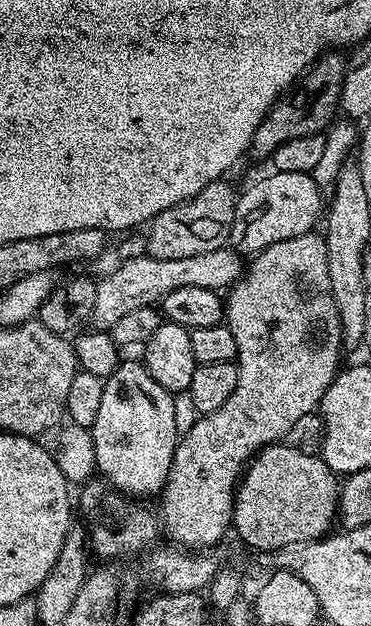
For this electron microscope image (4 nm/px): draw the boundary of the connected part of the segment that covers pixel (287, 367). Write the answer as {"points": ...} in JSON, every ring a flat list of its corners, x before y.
{"points":[[312,231,309,233,296,235,293,239,285,239,279,243,273,243,262,250,248,262,247,268,241,277,228,290,227,296,223,301,223,321,228,325,231,335,235,335,237,344,237,382,235,391,231,391,231,396,227,398,227,403,219,407,219,411,198,416,197,422,191,428,184,430,183,436,177,442,177,450,171,463,171,471,168,479,165,480,165,487,159,494,161,509,159,508,159,525,170,542,178,547,184,547,190,551,205,551,213,545,225,532,230,532,233,524,233,497,237,494,237,482,240,481,242,472,246,465,252,461,254,455,265,448,280,442,309,412,316,410,321,404,321,396,327,391,329,384,339,372,342,364,341,353,341,324,339,323,339,311,335,307,335,299,331,291,331,279,327,279,327,247,325,246,324,236,320,232]]}

